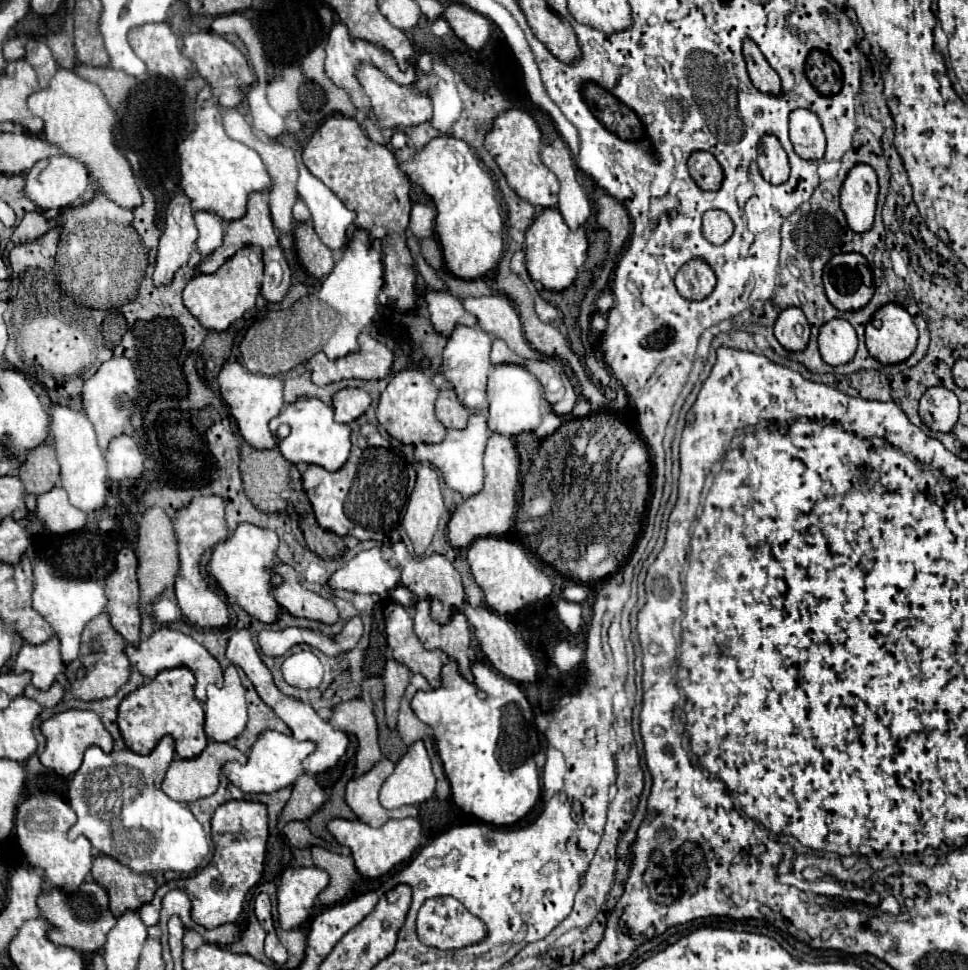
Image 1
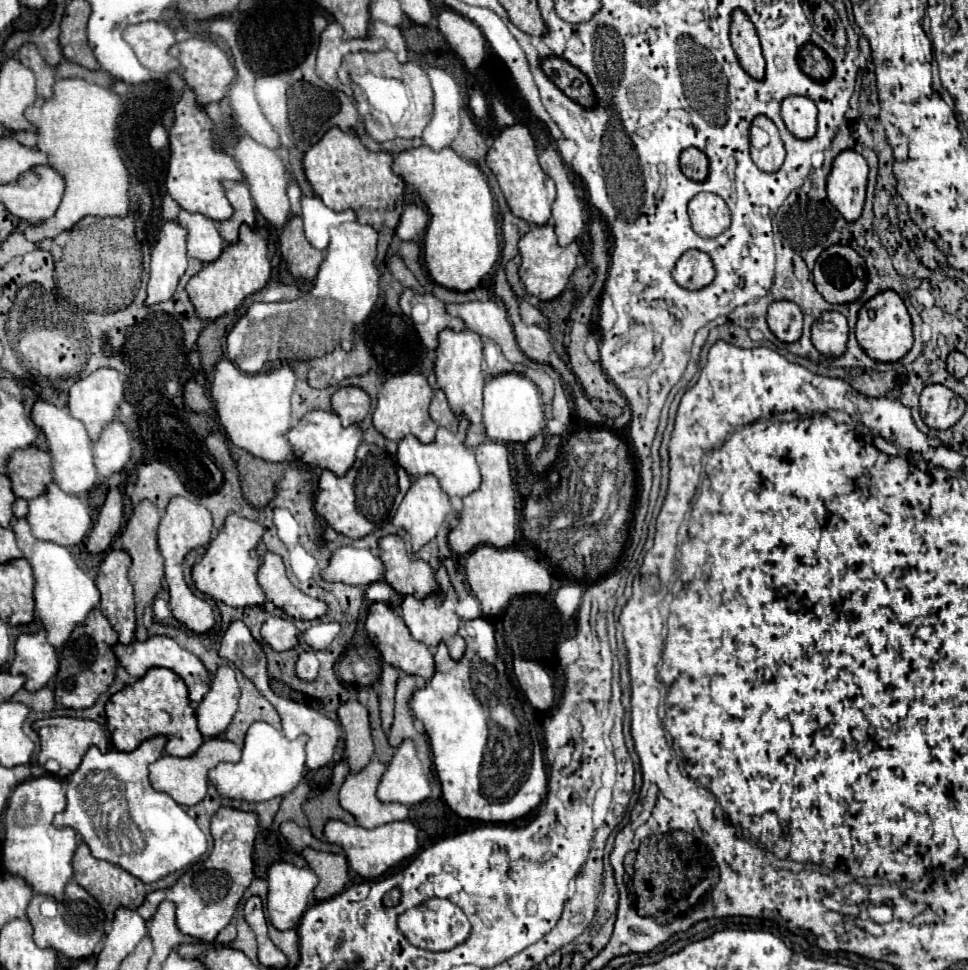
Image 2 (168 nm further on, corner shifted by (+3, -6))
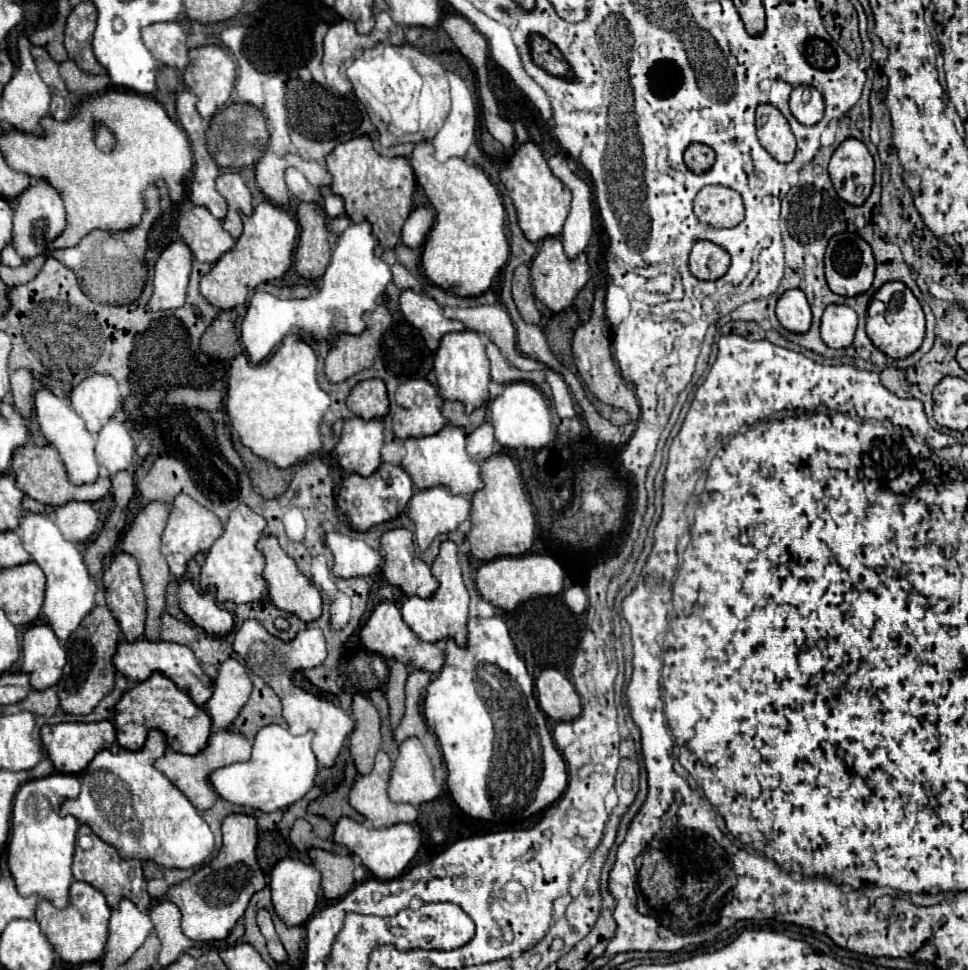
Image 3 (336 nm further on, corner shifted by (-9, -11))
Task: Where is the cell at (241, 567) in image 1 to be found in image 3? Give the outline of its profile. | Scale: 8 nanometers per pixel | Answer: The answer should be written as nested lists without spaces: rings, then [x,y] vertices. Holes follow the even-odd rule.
[[[240,503],[228,517],[224,525],[224,533],[214,541],[210,551],[206,553],[206,561],[202,565],[200,589],[212,591],[218,601],[232,603],[250,603],[260,601],[266,595],[266,581],[262,579],[264,557],[258,551],[256,543],[266,527],[264,517],[254,513],[248,505]]]

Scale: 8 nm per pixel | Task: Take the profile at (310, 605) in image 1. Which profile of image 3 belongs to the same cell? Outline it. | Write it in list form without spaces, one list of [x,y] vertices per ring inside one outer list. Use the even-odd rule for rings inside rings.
[[[264,535],[258,541],[258,547],[260,547],[260,551],[266,557],[266,567],[264,567],[262,577],[268,583],[268,597],[270,597],[270,601],[278,609],[288,611],[288,613],[300,617],[306,623],[318,619],[322,615],[322,597],[320,597],[320,591],[310,583],[310,579],[304,573],[300,573],[296,561],[292,557],[288,557],[288,553],[280,547],[278,539],[272,537],[272,535]]]

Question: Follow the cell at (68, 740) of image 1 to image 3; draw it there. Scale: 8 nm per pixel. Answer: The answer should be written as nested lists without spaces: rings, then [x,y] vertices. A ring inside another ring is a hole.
[[[96,721],[96,723],[58,723],[58,725],[44,725],[40,731],[42,743],[48,751],[48,757],[52,759],[56,771],[60,773],[80,773],[88,767],[88,761],[100,751],[110,749],[118,751],[116,743],[116,729],[112,721]]]

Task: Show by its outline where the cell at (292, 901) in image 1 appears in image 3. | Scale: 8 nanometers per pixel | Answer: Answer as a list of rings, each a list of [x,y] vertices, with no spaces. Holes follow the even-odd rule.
[[[282,859],[276,863],[276,867],[270,873],[270,893],[272,893],[272,905],[276,915],[288,925],[302,925],[314,911],[318,901],[318,887],[320,887],[320,871],[312,865],[306,865],[298,859]]]

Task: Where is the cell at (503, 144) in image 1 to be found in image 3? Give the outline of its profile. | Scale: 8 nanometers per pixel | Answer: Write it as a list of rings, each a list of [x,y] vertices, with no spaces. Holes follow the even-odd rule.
[[[524,143],[512,159],[508,159],[500,169],[500,181],[506,185],[508,195],[516,207],[520,229],[530,243],[538,243],[546,237],[558,237],[562,233],[564,219],[570,211],[570,189],[552,175],[546,159],[534,143]]]

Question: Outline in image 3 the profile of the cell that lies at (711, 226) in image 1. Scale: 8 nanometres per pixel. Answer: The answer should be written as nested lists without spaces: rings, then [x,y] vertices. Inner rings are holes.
[[[722,185],[702,187],[694,199],[694,213],[714,227],[732,227],[744,219],[744,203],[738,191]]]

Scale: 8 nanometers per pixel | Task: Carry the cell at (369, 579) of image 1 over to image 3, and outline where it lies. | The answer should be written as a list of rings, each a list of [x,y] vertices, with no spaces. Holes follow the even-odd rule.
[[[328,531],[324,535],[324,545],[334,555],[332,573],[336,577],[366,577],[380,569],[382,555],[360,539],[352,539],[338,531]]]

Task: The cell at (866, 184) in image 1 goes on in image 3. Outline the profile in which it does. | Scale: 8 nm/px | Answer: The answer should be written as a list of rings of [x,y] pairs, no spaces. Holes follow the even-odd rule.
[[[844,139],[832,153],[828,171],[836,193],[844,201],[862,205],[868,199],[874,181],[874,159],[862,141]]]

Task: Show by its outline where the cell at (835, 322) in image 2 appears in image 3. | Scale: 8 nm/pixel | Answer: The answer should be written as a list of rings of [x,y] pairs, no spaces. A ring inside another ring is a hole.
[[[836,303],[828,305],[824,309],[822,323],[820,323],[824,343],[832,349],[848,347],[852,343],[856,323],[858,323],[858,317],[856,317],[856,311],[852,307],[836,305]]]

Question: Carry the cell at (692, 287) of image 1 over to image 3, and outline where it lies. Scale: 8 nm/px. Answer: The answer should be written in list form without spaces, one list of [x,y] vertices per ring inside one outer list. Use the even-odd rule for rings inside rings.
[[[698,241],[690,253],[690,271],[698,279],[720,279],[730,267],[726,249],[712,241]]]

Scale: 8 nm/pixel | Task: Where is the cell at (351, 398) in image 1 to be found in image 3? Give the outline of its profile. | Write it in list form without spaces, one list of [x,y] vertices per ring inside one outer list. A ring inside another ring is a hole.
[[[366,379],[356,383],[350,391],[346,405],[352,413],[362,419],[380,419],[388,413],[388,393],[386,383],[382,379]]]

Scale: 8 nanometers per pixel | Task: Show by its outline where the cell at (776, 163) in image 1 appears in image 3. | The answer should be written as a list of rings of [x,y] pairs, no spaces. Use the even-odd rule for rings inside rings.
[[[762,103],[756,109],[758,139],[778,161],[790,161],[796,151],[796,141],[786,117],[770,103]]]

